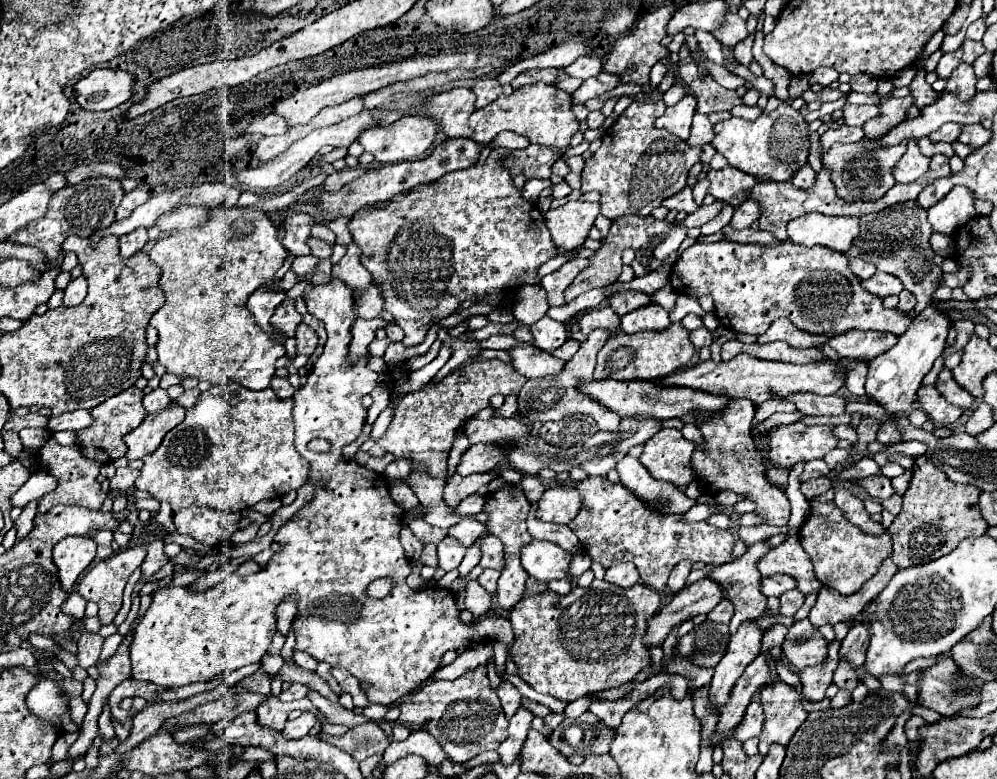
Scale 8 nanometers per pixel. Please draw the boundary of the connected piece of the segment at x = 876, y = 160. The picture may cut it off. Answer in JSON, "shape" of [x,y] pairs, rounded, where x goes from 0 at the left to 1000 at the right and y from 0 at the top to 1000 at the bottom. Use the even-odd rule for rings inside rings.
{"shape":[[[905,181],[901,186],[883,186],[875,194],[867,189],[867,184],[853,184],[853,186],[835,186],[832,194],[824,199],[826,214],[832,220],[832,230],[839,240],[839,250],[851,261],[855,258],[881,258],[889,250],[893,240],[899,237],[895,217],[899,214],[899,207],[909,196],[911,181]]]}

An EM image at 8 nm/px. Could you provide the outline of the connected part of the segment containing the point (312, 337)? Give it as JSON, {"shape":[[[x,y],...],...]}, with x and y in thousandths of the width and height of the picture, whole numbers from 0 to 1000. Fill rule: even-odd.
{"shape":[[[301,415],[299,425],[297,425],[297,440],[299,440],[297,445],[299,445],[301,456],[313,456],[317,448],[317,440],[319,440],[319,430],[309,417]]]}

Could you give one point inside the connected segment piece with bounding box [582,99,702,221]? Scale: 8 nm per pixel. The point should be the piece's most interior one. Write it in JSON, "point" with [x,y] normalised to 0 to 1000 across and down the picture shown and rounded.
{"point":[639,213]}

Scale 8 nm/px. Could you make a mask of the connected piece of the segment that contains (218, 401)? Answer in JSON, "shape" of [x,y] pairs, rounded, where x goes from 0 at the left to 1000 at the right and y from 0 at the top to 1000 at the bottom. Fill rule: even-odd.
{"shape":[[[231,492],[229,497],[215,494],[211,502],[201,504],[199,517],[187,528],[181,546],[166,556],[162,571],[142,589],[144,599],[136,615],[136,628],[148,630],[156,643],[171,646],[175,659],[191,648],[245,656],[263,641],[281,641],[289,630],[301,628],[307,620],[311,597],[295,574],[293,522],[293,512],[277,512],[273,499],[249,502],[239,492]]]}

